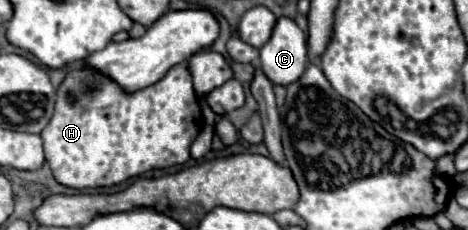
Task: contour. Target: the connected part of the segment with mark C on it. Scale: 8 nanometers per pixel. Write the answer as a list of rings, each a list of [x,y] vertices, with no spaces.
[[[280,17],[270,41],[260,49],[260,69],[274,85],[290,85],[306,71],[306,35],[294,19]]]

